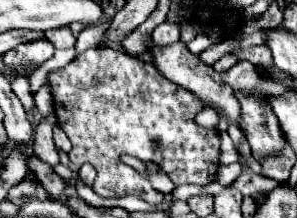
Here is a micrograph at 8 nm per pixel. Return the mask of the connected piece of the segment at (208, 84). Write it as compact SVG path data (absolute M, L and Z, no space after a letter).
M149 42L147 48L155 54L155 66L161 70L161 74L165 74L165 78L169 78L171 82L177 82L179 86L183 86L185 90L189 90L197 100L201 100L203 108L215 108L217 114L227 120L227 124L229 124L227 134L231 136L233 144L239 148L247 140L247 136L245 136L245 132L243 132L243 128L239 124L239 120L241 120L241 106L237 102L237 96L235 96L233 88L223 82L221 74L217 74L211 66L203 64L199 60L199 56L191 54L183 42L177 42L173 46L165 46L165 48L155 48Z

